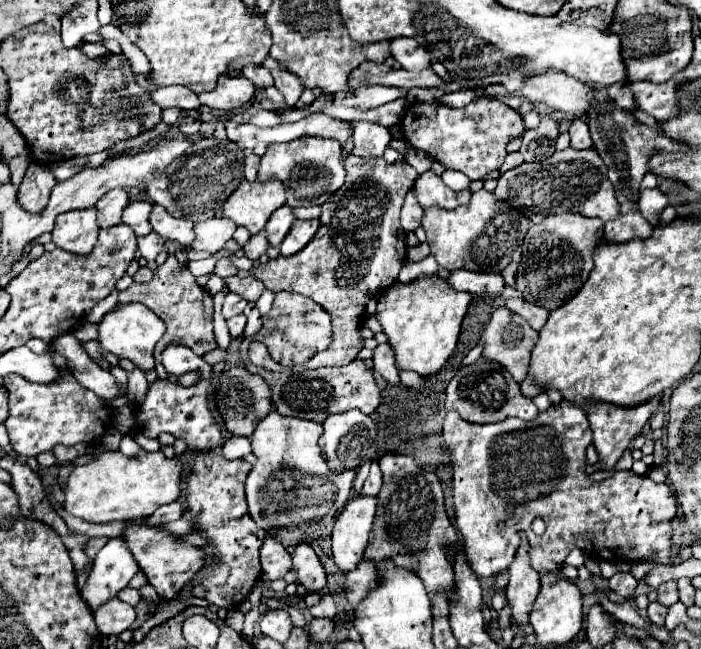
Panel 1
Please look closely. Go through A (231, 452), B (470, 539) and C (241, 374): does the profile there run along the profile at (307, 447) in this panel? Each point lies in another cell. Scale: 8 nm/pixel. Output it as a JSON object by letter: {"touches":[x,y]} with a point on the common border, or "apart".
{"A":{"touches":[250,444]},"B":"apart","C":{"touches":[261,421]}}

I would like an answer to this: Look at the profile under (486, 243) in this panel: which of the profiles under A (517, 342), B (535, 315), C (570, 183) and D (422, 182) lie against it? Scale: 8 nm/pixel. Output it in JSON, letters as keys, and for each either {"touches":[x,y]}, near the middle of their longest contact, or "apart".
{"A":"apart","B":"apart","C":{"touches":[512,206]},"D":{"touches":[452,208]}}

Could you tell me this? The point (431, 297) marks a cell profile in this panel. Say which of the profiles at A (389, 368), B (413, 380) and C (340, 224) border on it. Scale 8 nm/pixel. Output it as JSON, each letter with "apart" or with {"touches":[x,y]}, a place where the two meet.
{"A":{"touches":[393,354]},"B":{"touches":[412,370]},"C":{"touches":[387,288]}}

